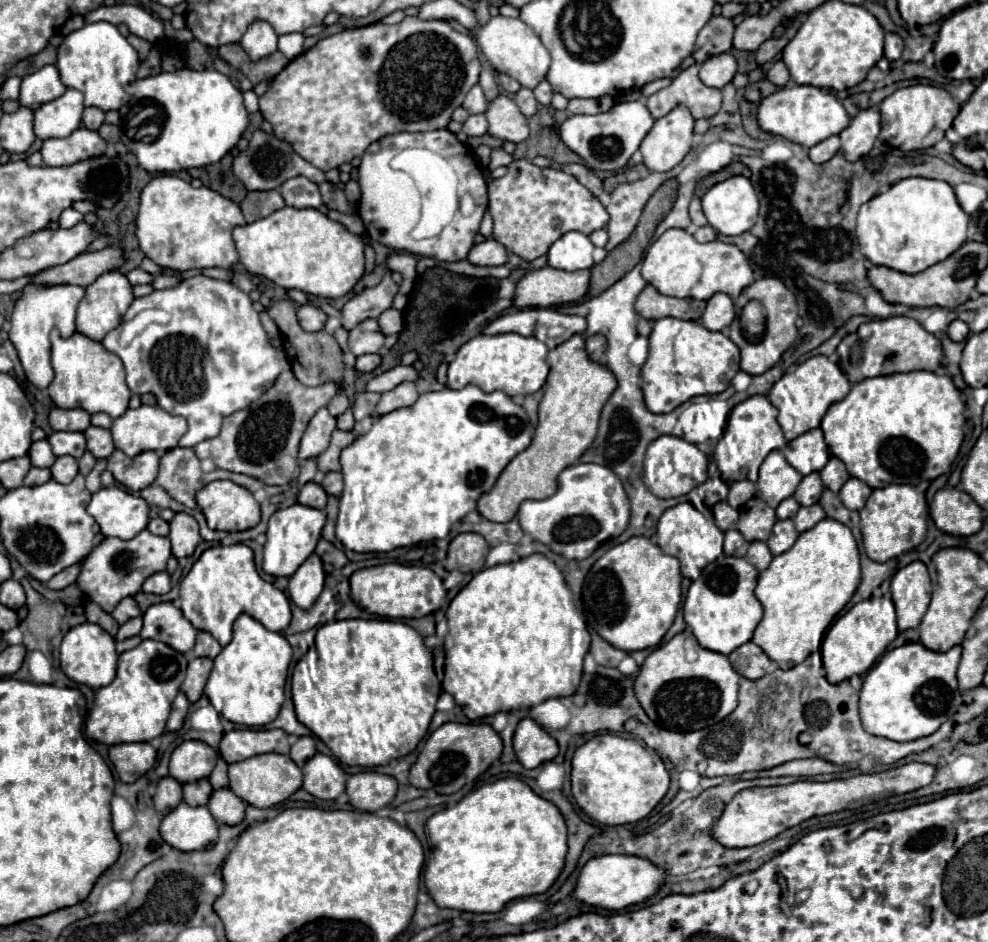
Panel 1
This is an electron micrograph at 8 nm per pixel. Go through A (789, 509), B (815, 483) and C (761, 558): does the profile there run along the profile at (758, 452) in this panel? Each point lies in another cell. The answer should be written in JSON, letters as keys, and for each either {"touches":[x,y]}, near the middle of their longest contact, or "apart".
{"A":"apart","B":"apart","C":"apart"}

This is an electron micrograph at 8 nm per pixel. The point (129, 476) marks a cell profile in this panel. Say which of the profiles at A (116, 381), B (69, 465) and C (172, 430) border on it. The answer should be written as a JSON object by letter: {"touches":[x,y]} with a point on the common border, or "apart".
{"A":"apart","B":"apart","C":{"touches":[136,455]}}

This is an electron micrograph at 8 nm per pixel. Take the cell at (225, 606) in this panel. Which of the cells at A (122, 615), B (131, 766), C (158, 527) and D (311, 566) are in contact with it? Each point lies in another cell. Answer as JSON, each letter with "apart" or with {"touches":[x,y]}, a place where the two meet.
{"A":"apart","B":"apart","C":"apart","D":{"touches":[289,598]}}

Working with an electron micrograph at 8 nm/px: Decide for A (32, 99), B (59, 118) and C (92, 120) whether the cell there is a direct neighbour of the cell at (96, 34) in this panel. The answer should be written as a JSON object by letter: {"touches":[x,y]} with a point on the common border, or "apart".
{"A":{"touches":[59,76]},"B":{"touches":[81,92]},"C":{"touches":[97,107]}}

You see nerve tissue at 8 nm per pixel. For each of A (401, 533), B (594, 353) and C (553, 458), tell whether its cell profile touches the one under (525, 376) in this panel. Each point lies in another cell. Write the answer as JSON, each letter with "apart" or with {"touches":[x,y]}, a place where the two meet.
{"A":{"touches":[481,389]},"B":"apart","C":{"touches":[546,361]}}

